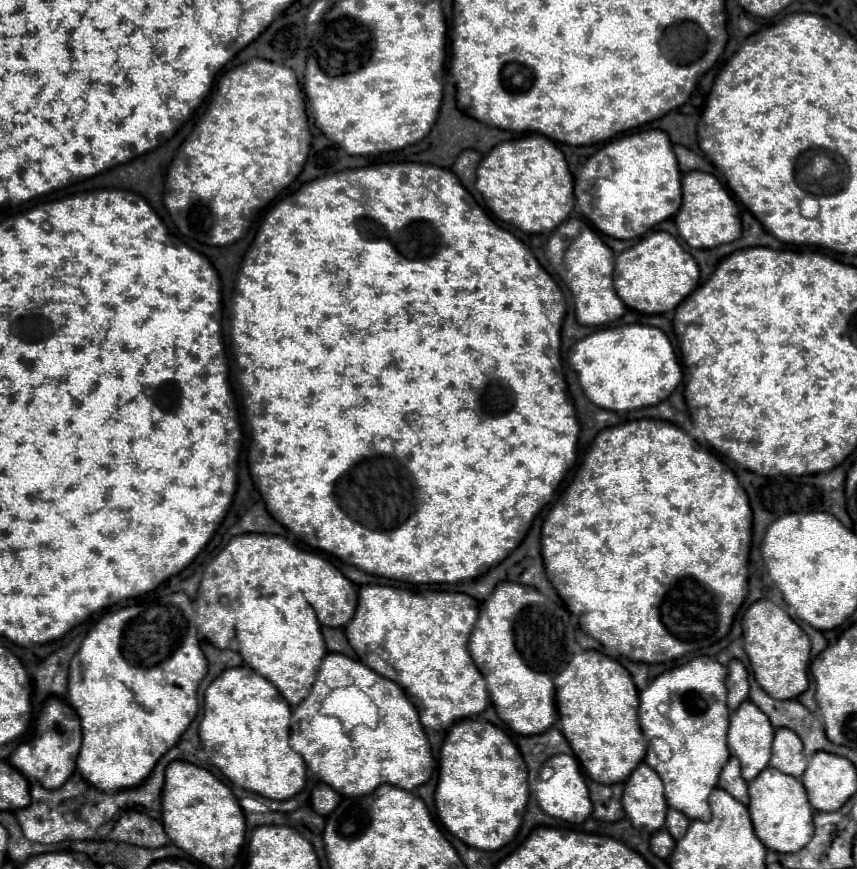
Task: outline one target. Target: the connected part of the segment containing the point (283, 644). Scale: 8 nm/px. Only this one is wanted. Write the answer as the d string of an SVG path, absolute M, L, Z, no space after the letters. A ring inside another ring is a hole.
M258 596L258 598L248 598L240 600L236 606L236 640L240 642L240 654L244 662L258 674L262 674L266 680L270 680L282 696L288 700L288 704L296 706L300 700L304 700L312 684L316 680L316 672L320 668L320 662L326 654L326 644L320 632L320 624L316 618L316 612L312 606L298 596Z

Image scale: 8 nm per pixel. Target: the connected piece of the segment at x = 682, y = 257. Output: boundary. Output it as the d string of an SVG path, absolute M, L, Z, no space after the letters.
M664 230L653 231L636 246L624 250L616 258L614 286L622 302L638 312L666 312L674 310L684 296L693 292L700 279L700 270L694 258L685 252L678 241Z

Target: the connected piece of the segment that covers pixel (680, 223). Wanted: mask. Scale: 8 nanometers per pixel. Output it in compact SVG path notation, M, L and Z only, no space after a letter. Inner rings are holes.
M692 170L684 174L682 178L682 192L684 192L684 204L676 216L676 226L680 236L692 248L712 248L724 242L732 242L740 236L740 220L738 220L736 202L724 190L718 178L702 170Z

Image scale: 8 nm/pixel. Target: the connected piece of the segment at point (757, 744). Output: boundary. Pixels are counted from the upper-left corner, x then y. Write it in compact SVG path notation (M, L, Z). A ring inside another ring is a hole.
M744 700L730 716L728 746L740 758L746 780L756 778L768 764L772 754L774 726L768 716L750 700Z

